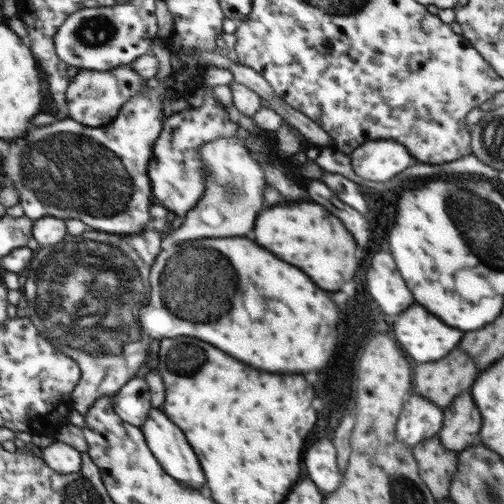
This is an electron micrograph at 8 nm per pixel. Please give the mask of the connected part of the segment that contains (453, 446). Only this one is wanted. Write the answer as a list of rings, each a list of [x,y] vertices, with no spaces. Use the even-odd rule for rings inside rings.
[[[468,390],[444,408],[444,415],[444,426],[439,438],[445,448],[460,454],[466,448],[470,448],[470,444],[478,436],[482,416]]]

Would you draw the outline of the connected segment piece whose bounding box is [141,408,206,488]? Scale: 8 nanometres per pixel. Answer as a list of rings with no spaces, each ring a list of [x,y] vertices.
[[[161,408],[152,409],[141,428],[150,452],[166,464],[166,472],[170,472],[170,476],[182,480],[190,488],[202,488],[206,484],[202,466],[198,464],[186,436]]]

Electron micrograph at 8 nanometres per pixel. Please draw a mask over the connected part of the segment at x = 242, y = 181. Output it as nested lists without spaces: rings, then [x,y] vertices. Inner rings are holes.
[[[237,136],[218,137],[205,142],[200,155],[208,170],[205,174],[205,192],[200,202],[184,216],[183,225],[172,233],[174,242],[246,236],[250,230],[254,230],[254,220],[264,208],[266,178],[263,168],[250,154],[245,142]]]

